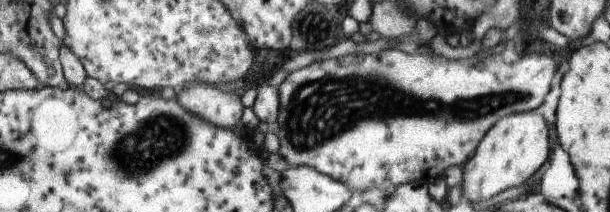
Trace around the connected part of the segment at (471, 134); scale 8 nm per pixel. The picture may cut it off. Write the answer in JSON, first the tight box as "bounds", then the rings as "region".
{"bounds":[277,49,553,195],"region":[[[389,49],[313,63],[289,73],[279,86],[282,109],[278,118],[277,134],[281,143],[278,154],[289,166],[314,168],[345,183],[356,195],[371,189],[393,191],[408,182],[428,185],[447,166],[467,162],[499,118],[535,110],[547,94],[553,74],[552,58],[535,53],[505,64],[495,62],[491,56],[451,60],[429,52],[408,54]]]}

